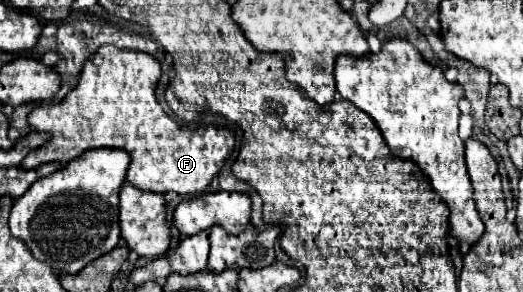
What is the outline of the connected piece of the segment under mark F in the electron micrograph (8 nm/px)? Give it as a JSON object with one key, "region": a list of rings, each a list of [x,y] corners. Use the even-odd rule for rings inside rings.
{"region":[[[115,45],[99,47],[83,65],[79,85],[71,93],[67,93],[67,97],[61,103],[37,105],[31,111],[29,125],[37,131],[51,133],[51,141],[31,151],[21,163],[21,167],[35,169],[37,165],[49,161],[61,161],[63,165],[67,165],[73,159],[73,155],[77,157],[89,149],[119,147],[131,153],[131,165],[127,171],[127,181],[131,185],[155,193],[167,193],[167,191],[175,191],[181,195],[203,193],[215,179],[215,175],[221,171],[225,161],[231,157],[231,153],[235,151],[237,143],[235,131],[217,125],[179,125],[163,111],[163,107],[155,97],[159,77],[161,77],[161,63],[153,55],[133,49],[119,49]]]}

